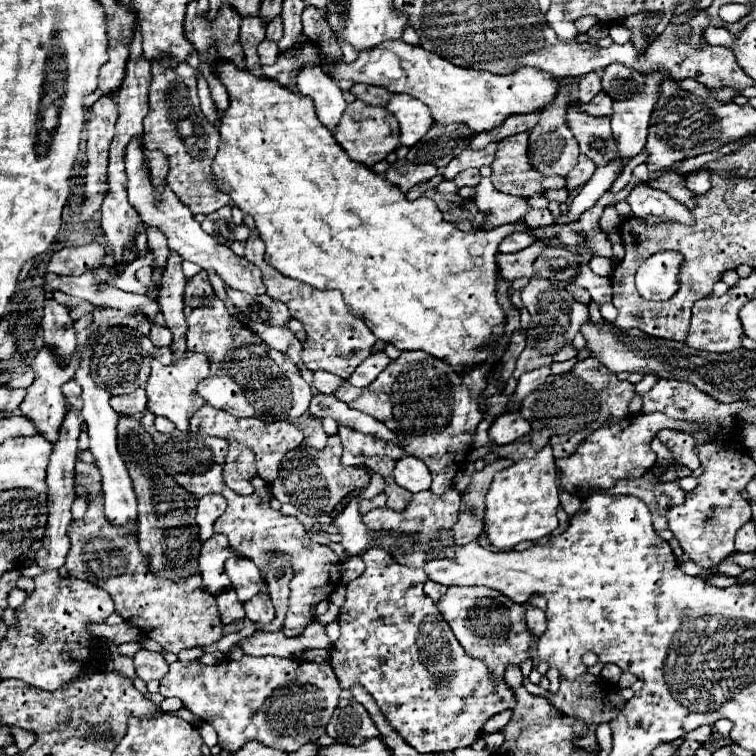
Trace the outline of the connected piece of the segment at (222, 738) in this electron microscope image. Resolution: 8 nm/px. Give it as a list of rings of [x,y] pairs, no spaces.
[[[245,654],[237,662],[223,660],[213,666],[207,666],[201,660],[193,662],[177,660],[169,666],[167,676],[161,680],[159,694],[163,694],[165,698],[177,696],[179,700],[183,700],[187,710],[191,710],[203,722],[209,722],[219,736],[219,748],[223,748],[229,754],[235,754],[249,740],[259,740],[261,744],[283,752],[295,752],[303,744],[317,742],[325,734],[327,720],[331,720],[331,712],[339,702],[341,686],[329,664],[315,664],[307,660],[289,660],[275,656],[255,658]]]

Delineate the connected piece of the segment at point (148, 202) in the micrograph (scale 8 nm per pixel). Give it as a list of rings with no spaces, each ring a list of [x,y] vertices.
[[[131,142],[127,146],[125,152],[125,174],[127,174],[127,192],[129,192],[129,204],[139,212],[141,220],[147,226],[157,226],[169,244],[169,250],[175,250],[183,260],[191,260],[195,264],[199,264],[203,270],[215,272],[221,276],[221,280],[239,292],[245,294],[263,294],[263,284],[261,284],[261,272],[257,266],[253,266],[249,260],[235,256],[233,250],[225,244],[219,244],[213,236],[209,236],[199,222],[193,220],[193,214],[189,208],[185,208],[185,204],[181,204],[181,200],[169,190],[165,188],[159,204],[153,202],[153,186],[149,180],[149,172],[143,166],[143,148],[139,142]]]

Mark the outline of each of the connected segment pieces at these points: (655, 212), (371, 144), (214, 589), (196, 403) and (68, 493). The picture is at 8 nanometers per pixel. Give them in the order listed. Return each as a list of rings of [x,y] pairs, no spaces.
[[[647,182],[633,186],[633,190],[625,198],[625,202],[631,206],[633,214],[643,218],[643,220],[655,222],[659,218],[673,218],[681,224],[693,222],[691,212],[683,204],[673,200],[667,192],[649,186]]]
[[[355,100],[345,108],[343,118],[341,118],[339,126],[335,128],[333,136],[339,142],[339,146],[349,154],[351,160],[361,162],[371,168],[379,160],[385,160],[387,154],[399,146],[399,124],[397,124],[395,116],[391,116],[391,112],[387,112],[387,108],[369,106],[369,104],[365,106],[361,100]]]
[[[213,534],[205,540],[199,556],[199,570],[201,570],[201,588],[209,594],[219,594],[231,586],[225,574],[225,560],[233,554],[233,548],[227,544],[227,536]]]
[[[185,350],[185,354],[177,360],[173,360],[173,364],[163,366],[159,360],[151,360],[151,376],[145,384],[147,390],[147,408],[157,414],[157,416],[165,416],[169,418],[177,430],[187,430],[189,428],[189,420],[191,416],[205,404],[205,400],[197,394],[197,384],[209,374],[209,360],[207,356],[199,354],[199,352],[191,352]]]
[[[67,410],[65,420],[61,424],[59,430],[59,440],[53,444],[53,454],[49,460],[49,468],[47,468],[47,486],[49,486],[49,514],[47,514],[47,528],[45,528],[45,536],[43,536],[43,546],[35,556],[35,562],[43,568],[61,568],[65,564],[67,552],[69,552],[69,536],[67,536],[67,528],[71,524],[71,504],[75,500],[75,454],[77,454],[77,438],[81,432],[81,420],[77,416],[75,410]]]

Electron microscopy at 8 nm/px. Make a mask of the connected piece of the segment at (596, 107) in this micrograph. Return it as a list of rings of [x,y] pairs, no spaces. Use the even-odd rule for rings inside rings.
[[[601,90],[589,104],[581,104],[581,110],[593,116],[611,116],[611,106],[613,106],[613,100]]]

